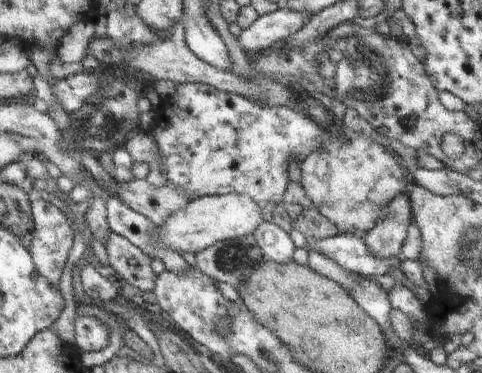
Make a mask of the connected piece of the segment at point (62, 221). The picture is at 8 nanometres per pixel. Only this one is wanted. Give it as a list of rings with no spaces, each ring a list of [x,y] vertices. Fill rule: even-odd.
[[[42,198],[33,200],[35,240],[30,253],[39,272],[59,288],[73,248],[73,228],[63,212]]]

